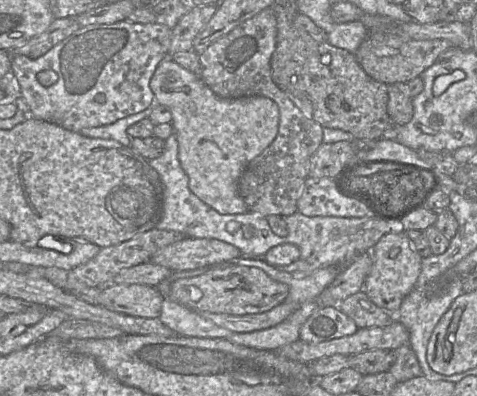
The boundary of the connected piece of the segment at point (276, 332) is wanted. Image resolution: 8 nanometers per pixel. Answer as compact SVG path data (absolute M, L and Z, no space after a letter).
M316 300L307 301L274 327L246 333L234 332L233 335L221 339L258 350L277 351L282 346L299 340L302 325L318 309L320 308Z

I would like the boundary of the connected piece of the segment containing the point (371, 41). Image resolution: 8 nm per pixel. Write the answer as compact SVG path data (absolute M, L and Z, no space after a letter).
M369 32L355 57L363 70L374 80L386 84L408 83L432 66L438 56L452 48L448 40L413 40L390 32Z

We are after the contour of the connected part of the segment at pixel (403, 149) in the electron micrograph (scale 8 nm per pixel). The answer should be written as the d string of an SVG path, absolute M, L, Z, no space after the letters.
M393 137L380 138L376 141L375 147L370 150L362 160L365 162L372 161L391 161L405 165L414 165L414 167L428 167L417 151L412 150Z

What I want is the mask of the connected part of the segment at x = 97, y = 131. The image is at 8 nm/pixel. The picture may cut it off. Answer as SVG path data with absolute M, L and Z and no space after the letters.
M153 102L147 109L139 113L127 116L125 118L119 119L116 122L108 125L84 128L80 131L80 134L90 137L90 138L101 138L101 139L111 139L116 140L126 147L130 147L132 140L127 134L127 129L137 123L138 121L149 118L156 102Z

